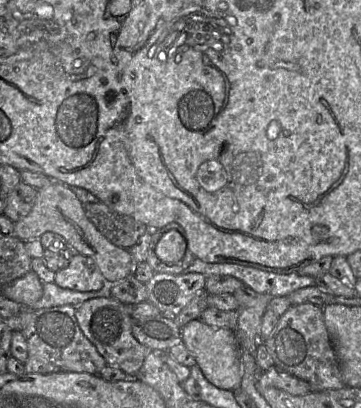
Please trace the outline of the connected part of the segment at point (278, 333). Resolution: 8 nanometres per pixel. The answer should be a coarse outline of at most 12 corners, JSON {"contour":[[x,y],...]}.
{"contour":[[291,306],[262,341],[313,392],[342,389],[323,307]]}

